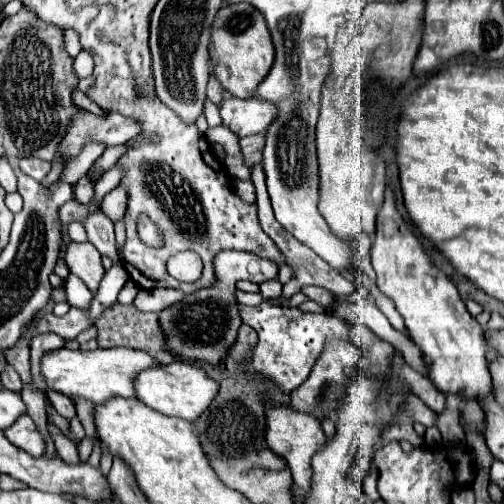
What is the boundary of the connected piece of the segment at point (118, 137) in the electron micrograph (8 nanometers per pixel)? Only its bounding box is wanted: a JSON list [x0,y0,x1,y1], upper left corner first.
[58,109,140,159]

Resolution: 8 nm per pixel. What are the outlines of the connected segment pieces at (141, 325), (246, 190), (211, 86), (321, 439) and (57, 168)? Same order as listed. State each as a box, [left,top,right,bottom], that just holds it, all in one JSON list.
[[94,303,176,363],[236,181,256,203],[208,73,224,105],[264,403,326,491],[41,157,66,186]]

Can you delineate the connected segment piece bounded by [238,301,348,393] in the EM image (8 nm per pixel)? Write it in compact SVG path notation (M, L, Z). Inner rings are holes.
M262 301L258 307L238 305L238 311L240 311L242 321L258 333L258 347L264 359L264 367L260 373L274 377L274 381L286 393L290 393L292 389L296 389L308 379L312 365L320 357L326 337L348 339L346 323L334 317L332 313L304 313L300 309L278 307L270 301Z

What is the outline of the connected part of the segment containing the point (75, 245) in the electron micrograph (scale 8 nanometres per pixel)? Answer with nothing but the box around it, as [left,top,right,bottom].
[66,242,104,293]

